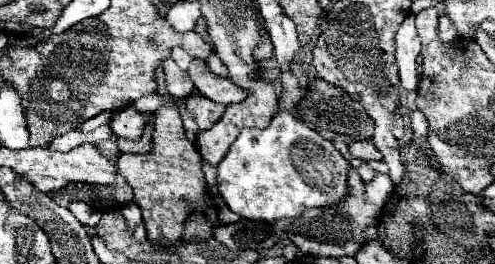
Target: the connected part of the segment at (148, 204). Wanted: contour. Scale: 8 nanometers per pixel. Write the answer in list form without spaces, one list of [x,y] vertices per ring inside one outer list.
[[[162,62],[156,66],[154,74],[158,84],[156,96],[164,98],[164,104],[154,112],[152,150],[148,154],[120,154],[118,172],[134,190],[134,202],[142,210],[150,244],[160,248],[176,248],[184,236],[186,218],[196,210],[204,212],[208,188],[202,172],[202,158],[198,158],[198,150],[194,150],[194,144],[186,138],[176,104],[178,100],[166,88]]]

